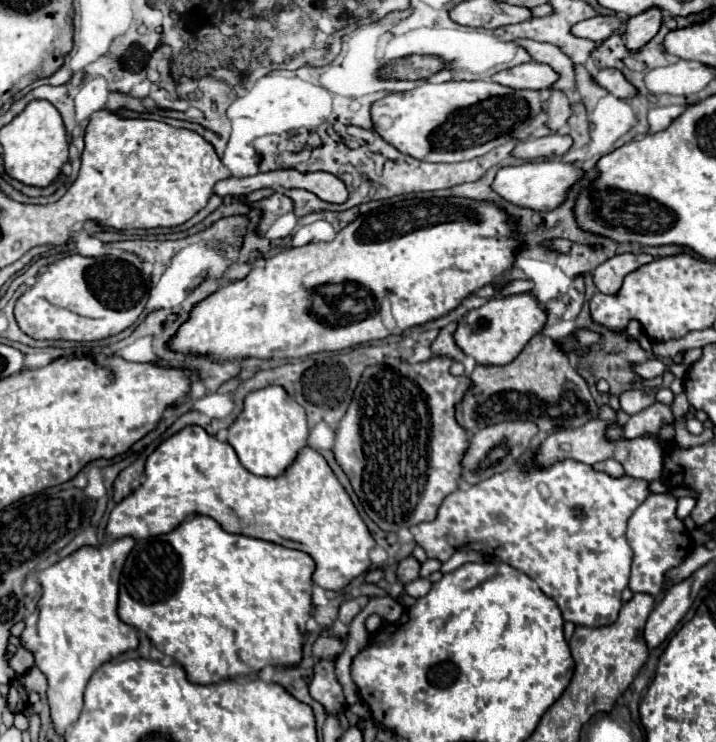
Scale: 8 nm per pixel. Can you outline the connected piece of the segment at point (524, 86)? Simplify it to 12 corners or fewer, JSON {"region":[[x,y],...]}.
{"region":[[526,62],[494,74],[514,90],[544,90],[558,80],[548,64]]}

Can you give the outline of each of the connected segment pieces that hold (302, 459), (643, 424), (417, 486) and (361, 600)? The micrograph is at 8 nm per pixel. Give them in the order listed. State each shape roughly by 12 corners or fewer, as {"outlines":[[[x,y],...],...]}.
{"outlines":[[[186,426],[112,508],[112,538],[192,514],[304,550],[342,590],[376,546],[310,446],[280,476]],[[664,404],[630,416],[624,436],[658,436],[672,412]],[[368,366],[334,456],[386,532],[460,486],[472,380]],[[368,596],[350,598],[340,606],[340,622],[350,624],[368,604]]]}

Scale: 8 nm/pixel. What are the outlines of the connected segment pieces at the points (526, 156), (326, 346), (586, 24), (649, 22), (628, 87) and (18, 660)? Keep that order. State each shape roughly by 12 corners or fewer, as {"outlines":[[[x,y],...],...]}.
{"outlines":[[[566,134],[528,138],[510,156],[520,160],[562,156],[570,150]],[[404,198],[194,304],[168,350],[302,358],[514,262],[490,202]],[[594,16],[570,32],[600,44],[620,26],[620,16]],[[662,10],[632,16],[624,30],[628,50],[642,48],[658,32]],[[614,68],[598,70],[592,80],[618,98],[632,98],[634,86]],[[18,646],[9,660],[15,672],[24,674],[34,666],[30,652]]]}

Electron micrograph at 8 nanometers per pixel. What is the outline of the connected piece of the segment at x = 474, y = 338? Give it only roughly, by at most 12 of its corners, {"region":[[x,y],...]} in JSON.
{"region":[[534,294],[470,310],[456,344],[478,364],[508,364],[546,324]]}

